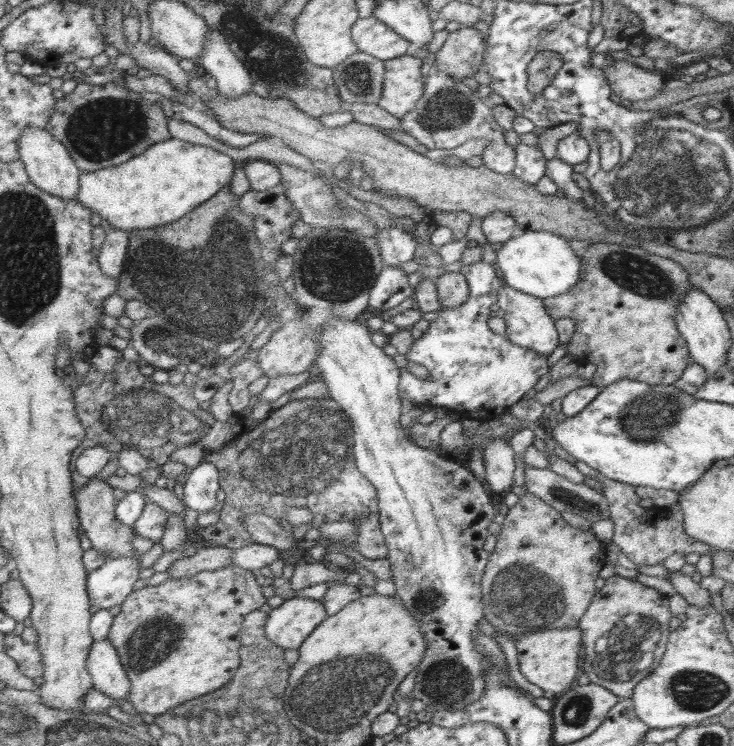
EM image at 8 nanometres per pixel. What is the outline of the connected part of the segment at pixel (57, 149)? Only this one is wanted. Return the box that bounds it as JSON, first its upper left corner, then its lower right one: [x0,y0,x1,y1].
[19,129,81,201]

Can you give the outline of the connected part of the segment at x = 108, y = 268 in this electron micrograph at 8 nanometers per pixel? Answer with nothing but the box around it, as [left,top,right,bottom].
[97,225,129,280]

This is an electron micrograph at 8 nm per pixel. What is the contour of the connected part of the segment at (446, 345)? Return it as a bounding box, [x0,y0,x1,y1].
[398,260,549,421]

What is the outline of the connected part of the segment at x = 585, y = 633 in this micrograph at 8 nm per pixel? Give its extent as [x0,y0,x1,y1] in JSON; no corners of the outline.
[579,575,672,699]

